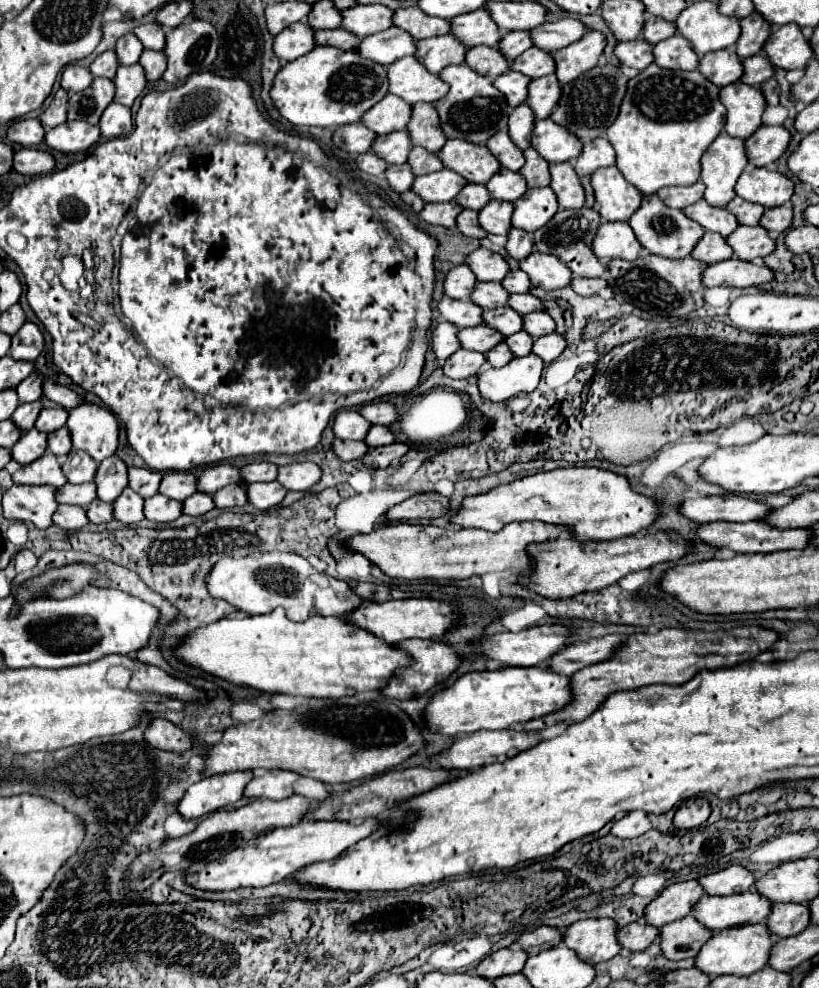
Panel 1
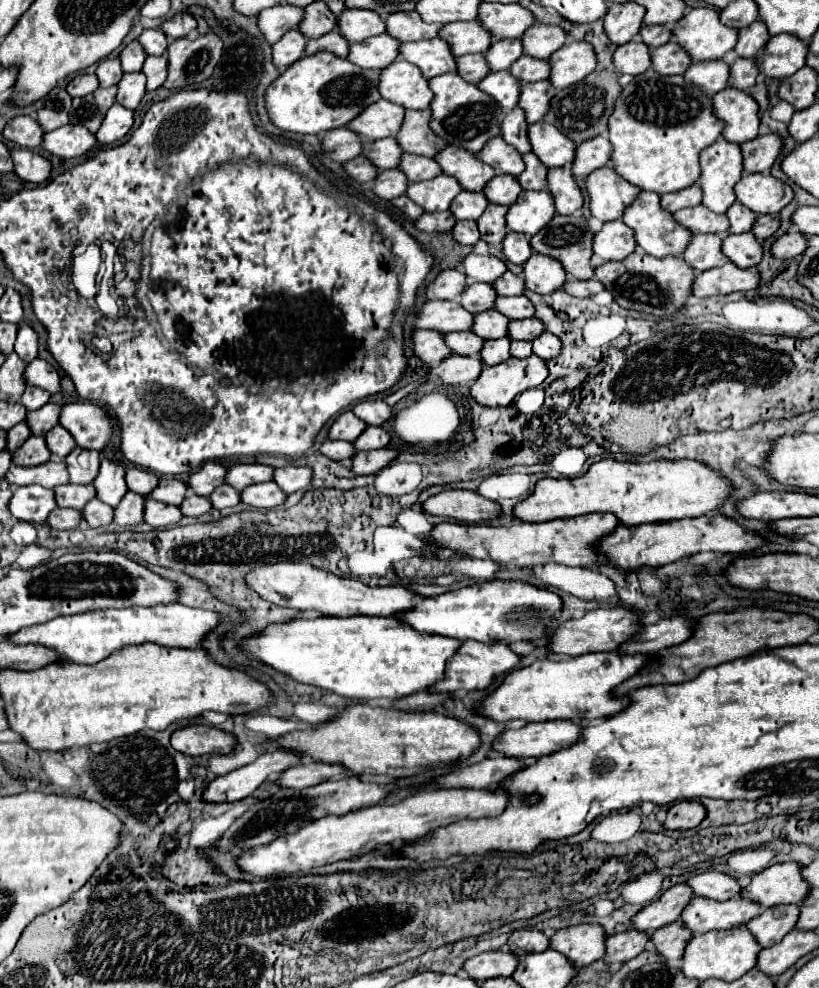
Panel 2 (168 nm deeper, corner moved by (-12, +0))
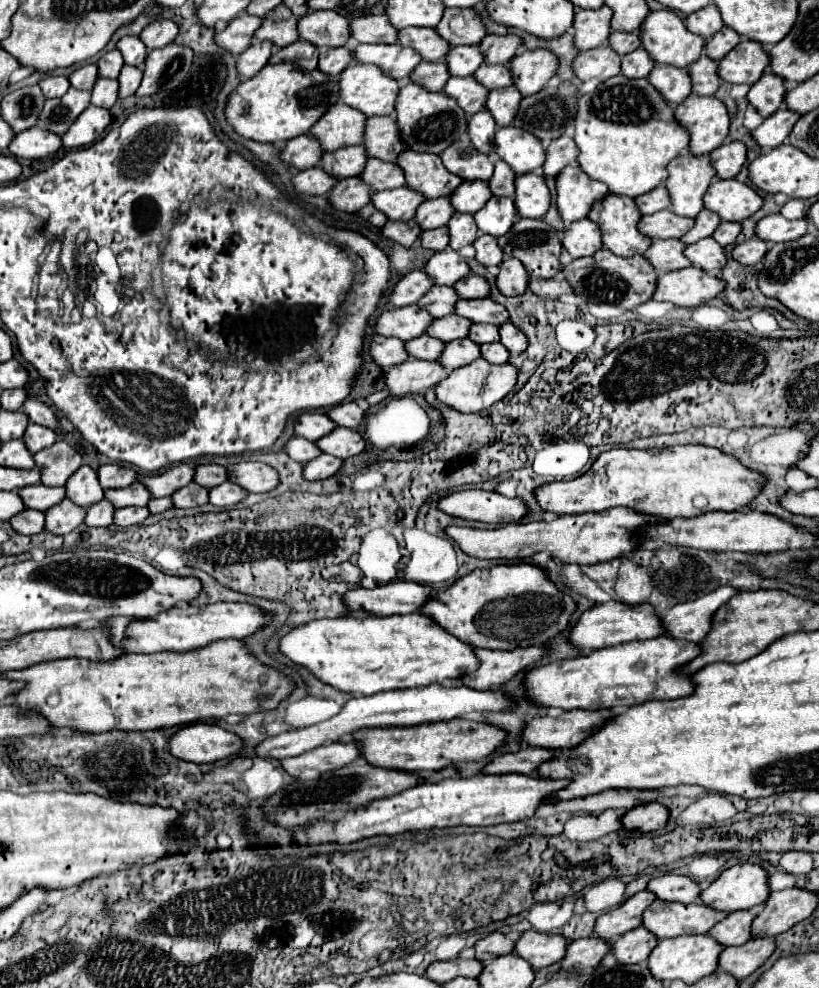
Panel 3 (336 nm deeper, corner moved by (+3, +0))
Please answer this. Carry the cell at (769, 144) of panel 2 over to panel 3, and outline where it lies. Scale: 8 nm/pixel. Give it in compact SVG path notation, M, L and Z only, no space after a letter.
M731 142L727 146L719 146L717 150L713 150L709 158L715 166L715 176L727 180L727 178L735 178L741 166L745 164L747 150L745 150L745 144Z

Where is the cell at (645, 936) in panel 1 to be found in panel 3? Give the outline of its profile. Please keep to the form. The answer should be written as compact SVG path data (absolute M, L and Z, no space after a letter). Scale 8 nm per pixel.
M589 936L581 940L571 940L565 952L565 960L561 962L561 970L579 972L583 968L593 968L601 962L601 958L609 952L609 944L601 938Z

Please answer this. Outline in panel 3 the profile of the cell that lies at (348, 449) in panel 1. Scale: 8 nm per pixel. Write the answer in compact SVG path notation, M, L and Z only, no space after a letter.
M293 436L293 438L289 438L289 440L285 442L283 450L285 450L285 454L287 454L289 458L293 458L295 462L305 464L305 462L309 462L311 458L317 458L317 456L321 454L321 450L319 450L317 446L313 446L313 444L315 444L315 442L309 442L309 440L305 440L305 438Z

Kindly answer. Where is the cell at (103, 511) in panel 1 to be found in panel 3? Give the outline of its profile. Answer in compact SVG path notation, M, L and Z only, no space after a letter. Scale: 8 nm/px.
M65 498L57 506L45 510L45 532L53 536L65 536L71 530L75 530L79 524L83 524L83 518L85 510Z

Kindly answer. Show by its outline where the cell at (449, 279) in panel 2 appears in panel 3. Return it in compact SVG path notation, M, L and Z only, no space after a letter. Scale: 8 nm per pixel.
M423 270L409 272L393 286L393 290L389 294L389 304L397 306L397 308L409 306L409 304L417 302L431 286L433 286L433 282Z

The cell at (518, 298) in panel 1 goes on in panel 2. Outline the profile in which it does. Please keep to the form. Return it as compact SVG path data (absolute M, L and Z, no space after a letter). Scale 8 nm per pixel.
M526 296L498 298L498 300L496 300L496 310L502 312L504 316L512 318L512 320L530 318L530 316L534 316L534 312L536 312L536 308L532 306L532 302L530 302Z

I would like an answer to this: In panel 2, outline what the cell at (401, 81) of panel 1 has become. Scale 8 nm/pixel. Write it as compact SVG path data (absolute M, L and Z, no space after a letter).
M396 60L380 74L380 94L404 108L426 110L432 102L432 90L428 90L428 80L412 66L412 62Z

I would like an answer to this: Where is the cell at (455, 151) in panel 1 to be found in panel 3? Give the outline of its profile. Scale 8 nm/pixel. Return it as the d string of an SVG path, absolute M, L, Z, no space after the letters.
M405 150L397 156L395 164L401 166L405 174L405 186L423 194L425 200L449 196L453 188L457 188L463 182L455 174L449 174L449 170L441 166L441 158L435 154Z

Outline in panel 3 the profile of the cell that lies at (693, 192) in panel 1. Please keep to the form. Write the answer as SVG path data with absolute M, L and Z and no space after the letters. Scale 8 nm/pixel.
M657 186L657 190L651 190L649 194L641 194L641 198L635 198L635 202L641 214L653 214L671 206L669 192L665 190L665 186Z

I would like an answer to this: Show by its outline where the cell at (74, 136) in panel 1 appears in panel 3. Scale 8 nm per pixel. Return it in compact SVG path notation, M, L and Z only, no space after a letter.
M37 126L15 134L13 142L9 144L9 152L17 158L45 158L49 154L55 154L61 148L61 136L41 130Z

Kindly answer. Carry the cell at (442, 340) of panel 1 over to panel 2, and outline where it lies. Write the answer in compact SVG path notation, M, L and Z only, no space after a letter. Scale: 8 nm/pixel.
M416 330L414 332L414 352L430 366L440 364L444 358L452 354L452 350L444 346L444 336L438 330Z

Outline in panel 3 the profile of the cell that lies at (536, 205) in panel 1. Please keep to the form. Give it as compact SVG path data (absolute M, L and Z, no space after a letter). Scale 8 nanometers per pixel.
M491 196L487 204L473 214L477 228L483 234L499 238L501 234L507 234L509 228L515 224L517 210L513 204L513 198L497 198Z

